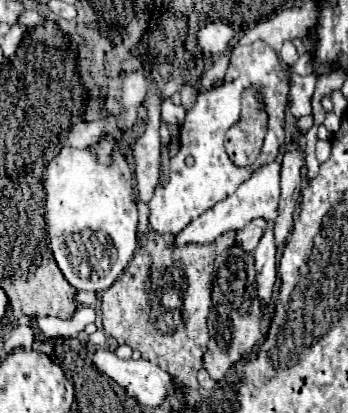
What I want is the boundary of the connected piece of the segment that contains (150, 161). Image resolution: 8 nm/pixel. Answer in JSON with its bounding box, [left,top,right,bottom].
[134,130,160,202]

